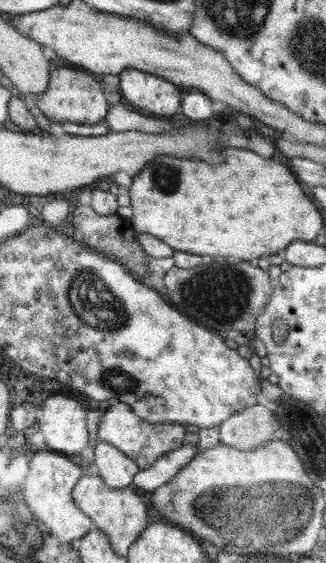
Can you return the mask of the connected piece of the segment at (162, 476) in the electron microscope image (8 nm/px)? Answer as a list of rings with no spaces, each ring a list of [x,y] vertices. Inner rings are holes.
[[[183,445],[179,449],[173,449],[165,456],[158,457],[154,464],[147,469],[138,470],[133,476],[132,486],[143,491],[153,491],[161,485],[165,485],[178,471],[192,460],[196,446]]]

